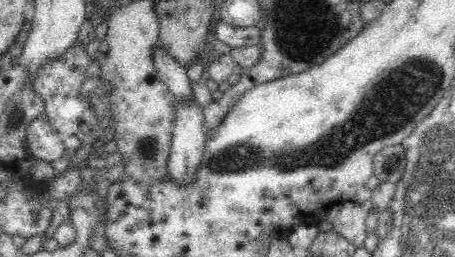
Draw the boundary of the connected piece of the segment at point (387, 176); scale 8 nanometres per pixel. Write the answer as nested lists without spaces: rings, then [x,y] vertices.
[[[402,144],[389,145],[373,156],[373,172],[380,181],[397,184],[405,172],[407,151]]]

